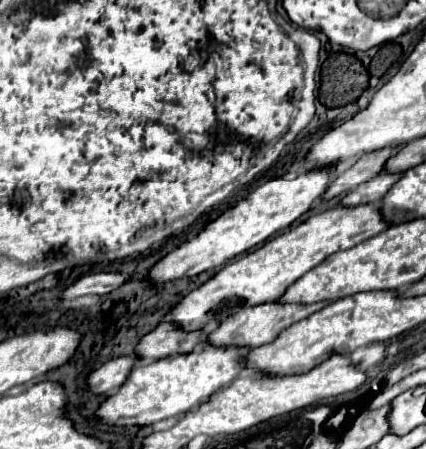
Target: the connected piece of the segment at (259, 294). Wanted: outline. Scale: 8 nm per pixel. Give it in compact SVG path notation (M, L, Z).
M360 205L352 209L338 207L312 215L298 227L276 235L236 263L222 267L212 279L174 303L162 321L174 321L174 325L182 325L186 333L190 333L190 329L202 329L208 335L218 329L218 325L230 317L230 313L238 313L238 309L244 309L246 305L262 305L262 301L280 299L296 279L320 265L326 257L336 251L350 249L384 229L388 229L388 225L380 215L378 205Z

